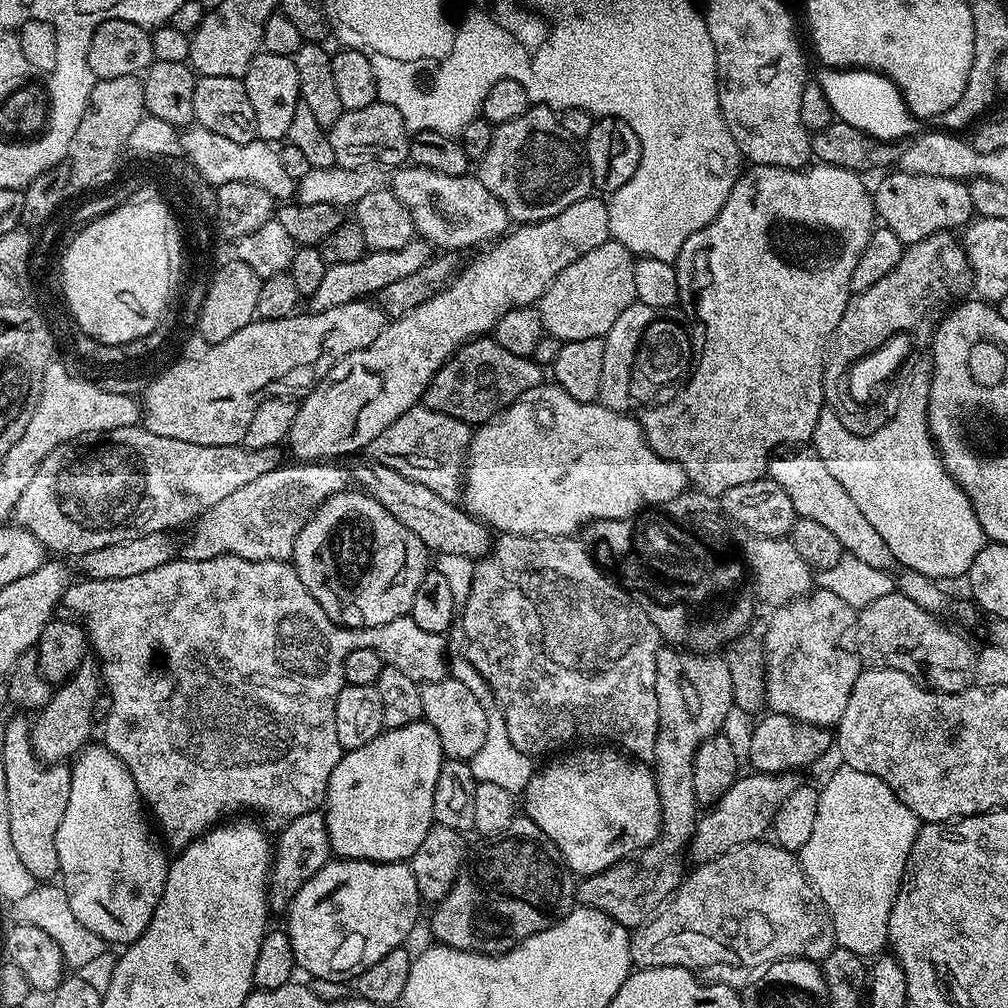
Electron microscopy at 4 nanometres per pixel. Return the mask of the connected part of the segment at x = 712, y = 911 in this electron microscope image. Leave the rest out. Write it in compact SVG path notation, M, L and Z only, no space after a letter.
M753 842L743 844L726 854L722 854L713 860L705 860L695 865L696 869L685 875L681 885L676 889L671 900L656 913L652 919L646 921L641 928L631 933L630 954L633 965L637 969L642 968L686 968L693 974L699 974L705 981L726 984L729 988L743 989L761 970L777 960L811 960L823 961L826 954L830 954L832 948L837 947L834 938L834 926L826 906L820 901L819 894L812 889L812 884L806 878L806 874L800 869L800 861L787 848L781 848L775 842Z

